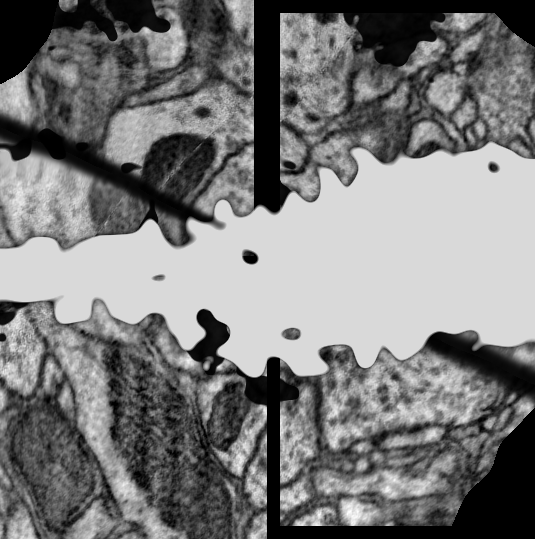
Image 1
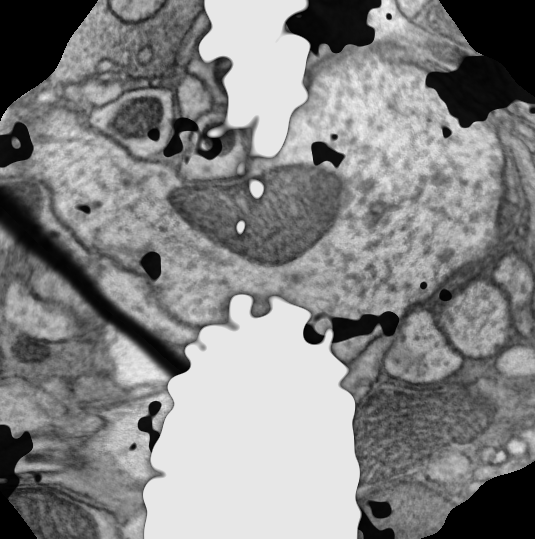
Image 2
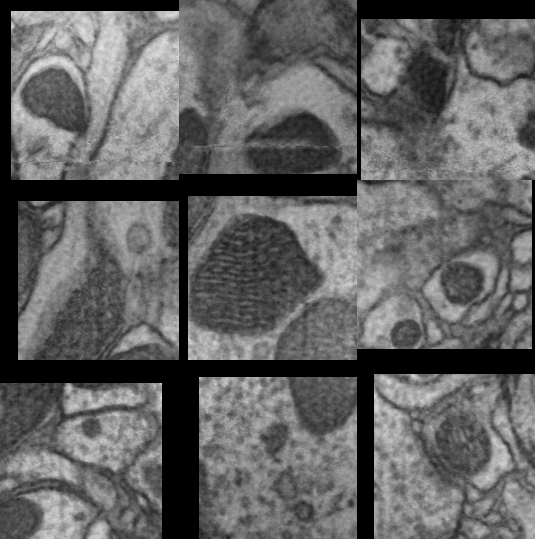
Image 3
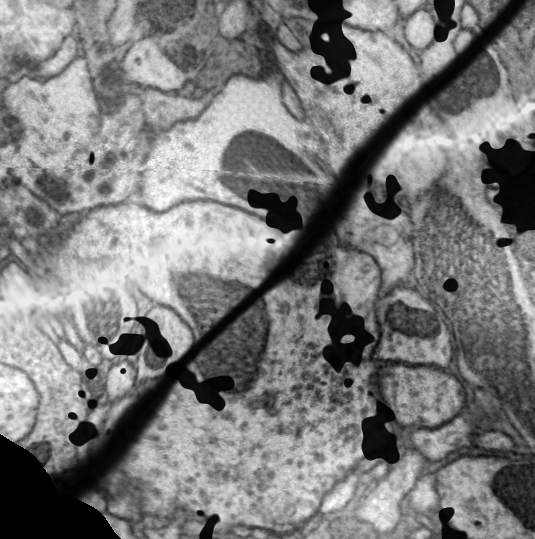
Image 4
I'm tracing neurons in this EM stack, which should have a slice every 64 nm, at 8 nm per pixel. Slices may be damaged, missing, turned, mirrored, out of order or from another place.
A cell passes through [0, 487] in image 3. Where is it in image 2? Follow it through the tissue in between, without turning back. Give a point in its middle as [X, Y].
[524, 321]

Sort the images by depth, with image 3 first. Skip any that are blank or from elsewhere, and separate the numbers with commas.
3, 1, 4, 2

